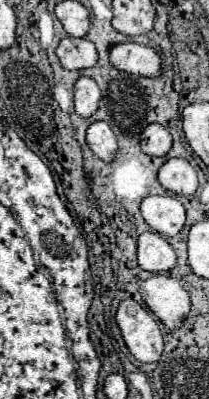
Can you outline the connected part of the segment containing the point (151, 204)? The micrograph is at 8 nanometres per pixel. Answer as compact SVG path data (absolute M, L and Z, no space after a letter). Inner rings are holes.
M174 194L146 196L140 204L140 212L148 226L162 236L176 236L186 220L184 206Z

